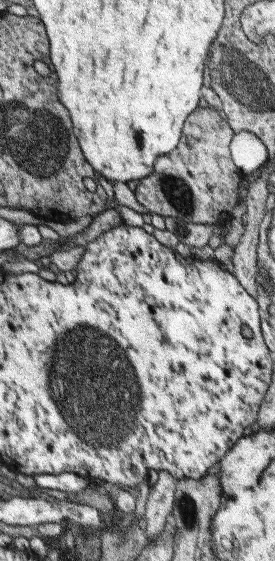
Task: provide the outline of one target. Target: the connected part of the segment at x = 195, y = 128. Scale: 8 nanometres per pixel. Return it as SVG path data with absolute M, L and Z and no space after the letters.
M202 107L196 115L192 115L192 119L188 119L188 127L183 127L183 130L188 139L179 143L180 151L160 156L160 163L155 163L156 171L140 179L140 184L133 191L136 199L148 213L162 217L177 217L188 223L206 225L218 224L222 219L226 221L230 211L238 205L242 181L241 169L233 162L230 153L234 133L214 109Z

